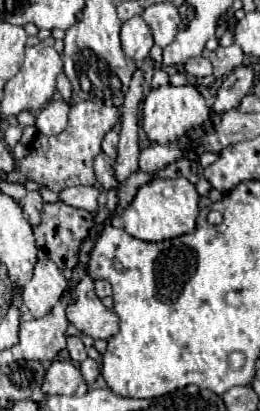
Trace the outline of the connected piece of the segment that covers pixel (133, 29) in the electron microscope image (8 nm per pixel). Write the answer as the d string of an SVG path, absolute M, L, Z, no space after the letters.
M134 16L122 24L120 42L122 42L122 52L126 54L126 58L132 58L136 62L142 62L148 56L150 48L154 46L152 32L140 16Z

